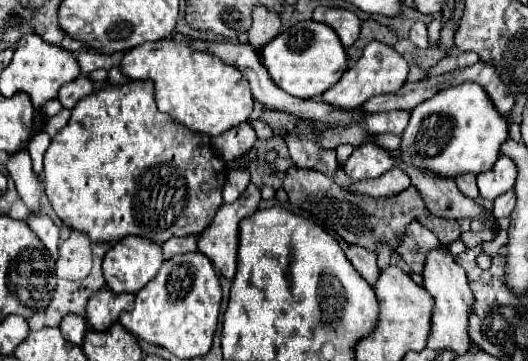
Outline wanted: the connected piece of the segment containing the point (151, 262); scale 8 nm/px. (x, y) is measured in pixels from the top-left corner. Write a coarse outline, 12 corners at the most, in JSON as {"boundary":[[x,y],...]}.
{"boundary":[[125,236],[105,254],[113,292],[135,294],[159,272],[159,244]]}

